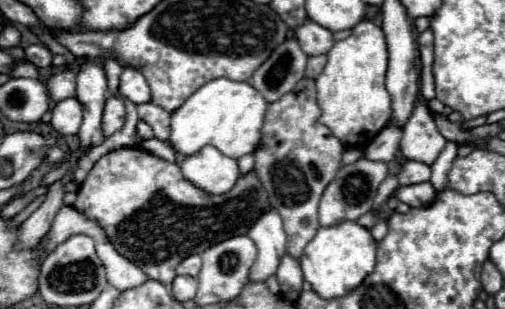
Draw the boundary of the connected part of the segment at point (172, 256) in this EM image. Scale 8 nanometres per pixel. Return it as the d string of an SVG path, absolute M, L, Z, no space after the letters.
M121 148L97 160L97 164L91 168L91 172L87 174L85 182L77 192L75 208L83 212L87 218L97 220L107 232L107 238L117 248L117 252L135 262L149 278L159 280L163 284L171 284L175 278L175 266L183 258L187 258L189 254L201 254L209 246L215 246L225 238L247 234L251 224L261 214L271 210L271 204L255 170L239 176L233 190L213 196L185 180L175 162L165 162L139 148Z

